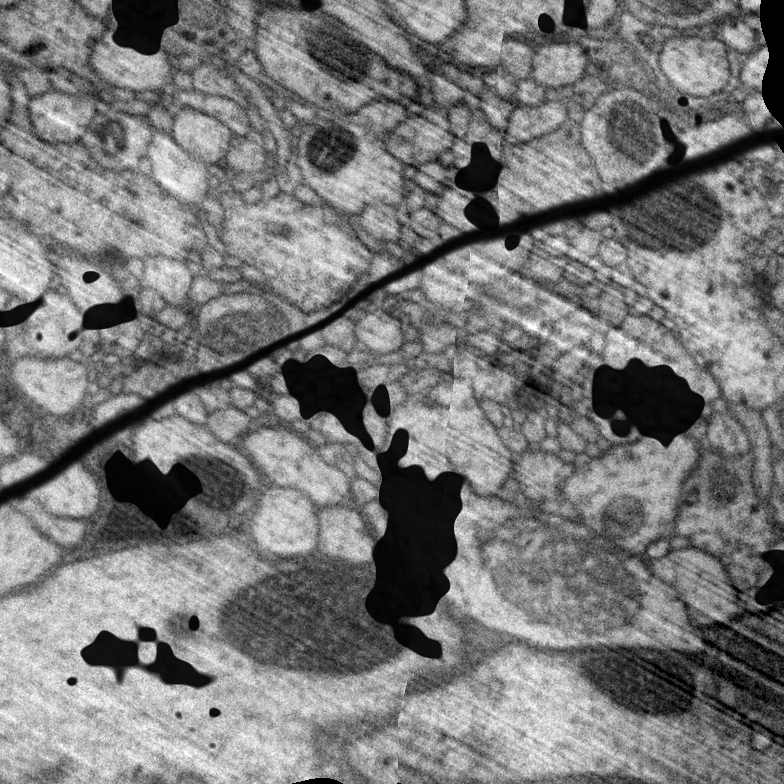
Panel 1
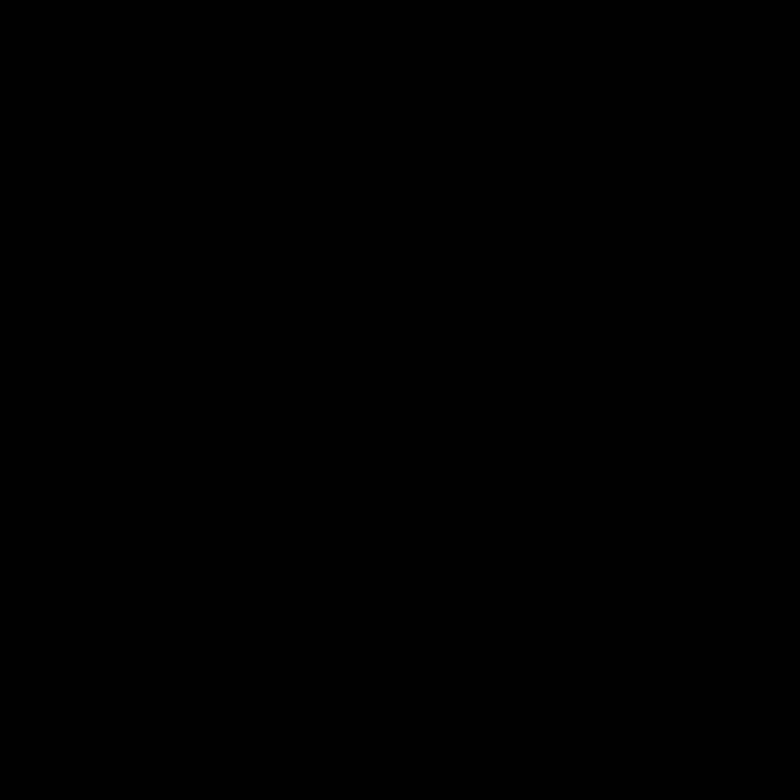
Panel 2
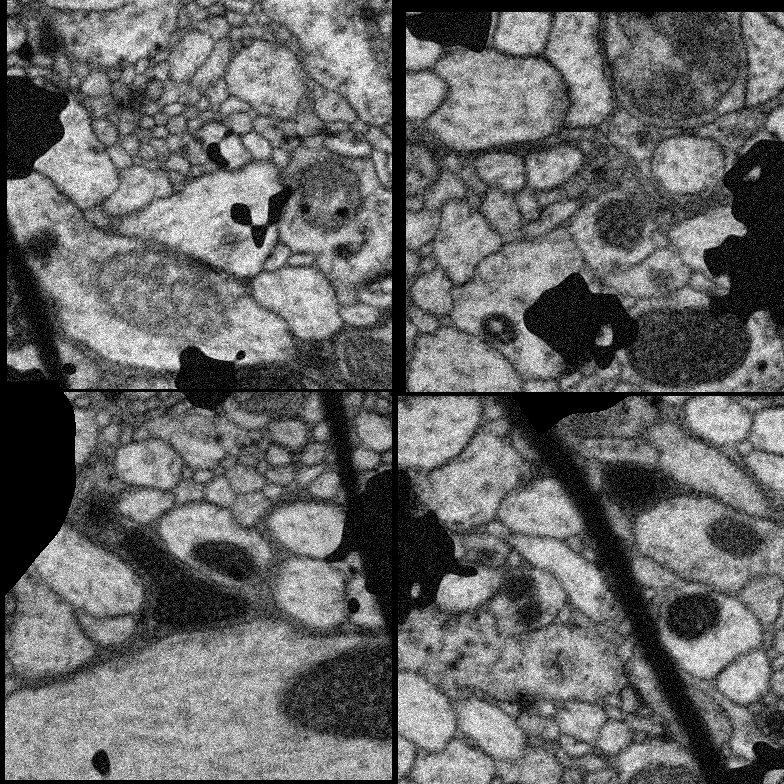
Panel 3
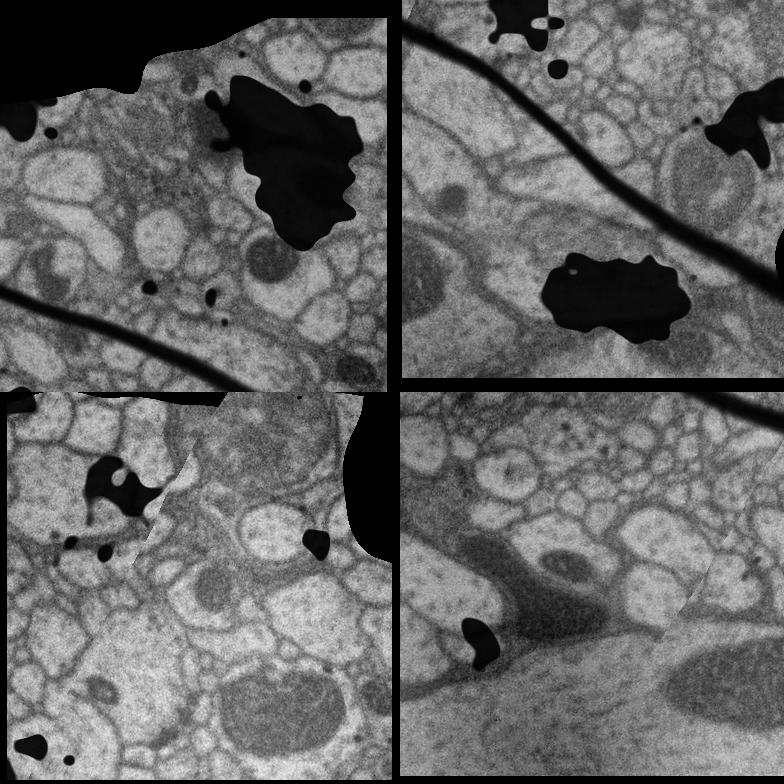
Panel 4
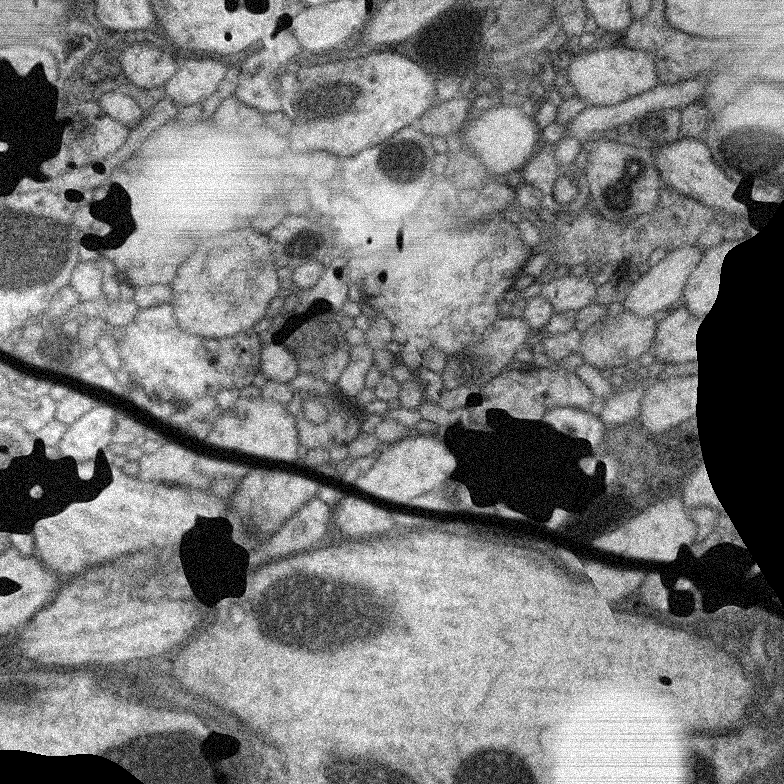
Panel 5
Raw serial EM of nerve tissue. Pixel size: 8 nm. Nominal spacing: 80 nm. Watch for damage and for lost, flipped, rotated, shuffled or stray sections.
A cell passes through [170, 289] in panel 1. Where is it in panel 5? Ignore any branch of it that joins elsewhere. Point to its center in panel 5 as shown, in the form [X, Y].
[567, 295]

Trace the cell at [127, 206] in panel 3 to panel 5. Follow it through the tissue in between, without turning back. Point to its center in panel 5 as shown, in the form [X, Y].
[173, 464]

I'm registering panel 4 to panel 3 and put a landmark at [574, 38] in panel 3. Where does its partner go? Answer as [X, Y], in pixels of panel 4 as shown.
[150, 435]

